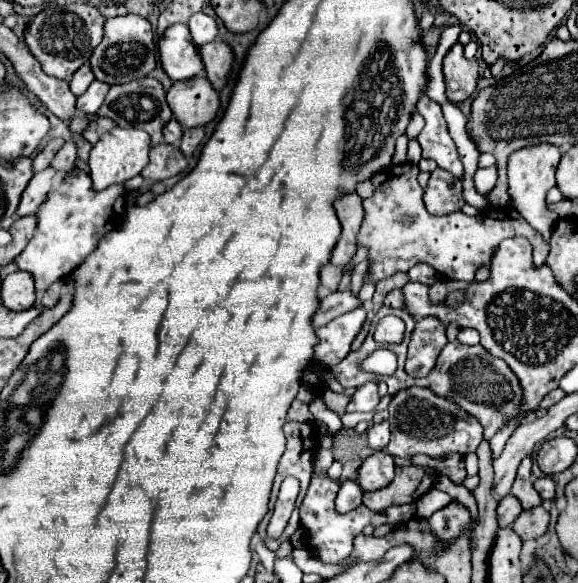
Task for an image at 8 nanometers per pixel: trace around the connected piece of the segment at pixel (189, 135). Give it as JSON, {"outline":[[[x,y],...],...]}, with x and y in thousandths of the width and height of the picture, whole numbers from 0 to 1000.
{"outline":[[[353,220],[318,223],[311,257],[318,261],[318,268],[332,268],[332,264],[336,264],[336,257],[339,257],[339,254],[349,247],[349,240],[353,240]]]}

